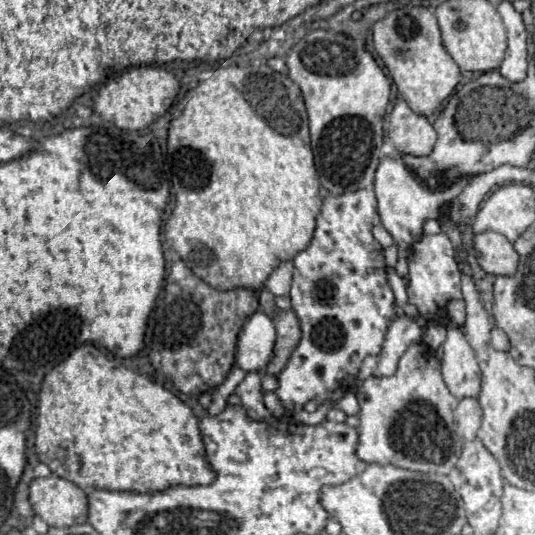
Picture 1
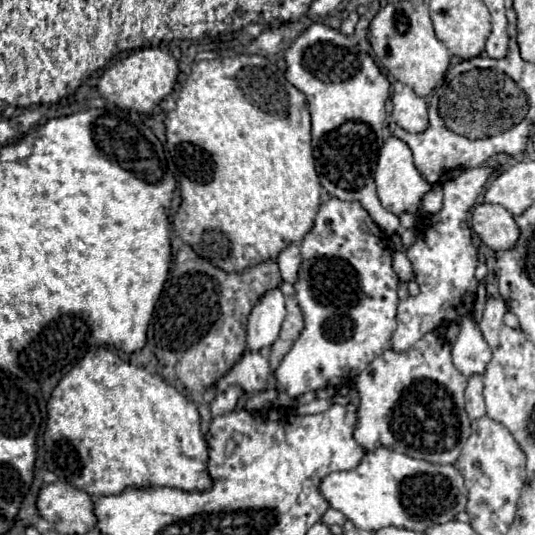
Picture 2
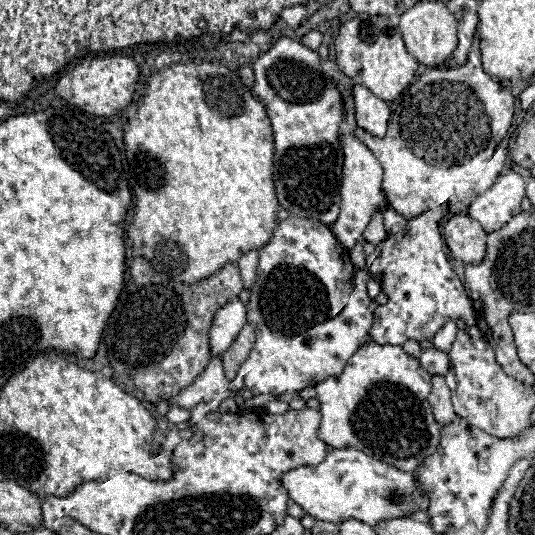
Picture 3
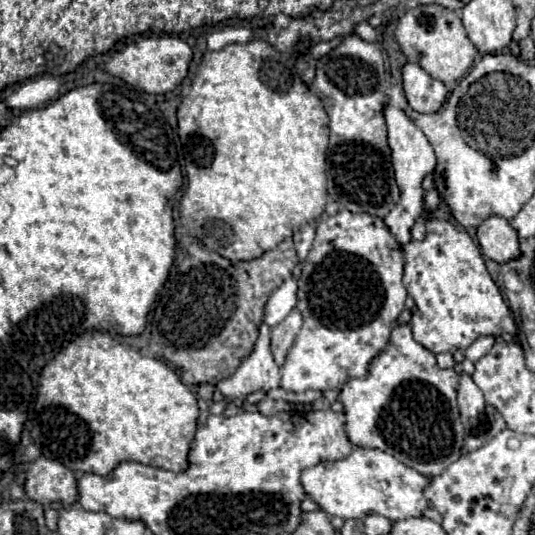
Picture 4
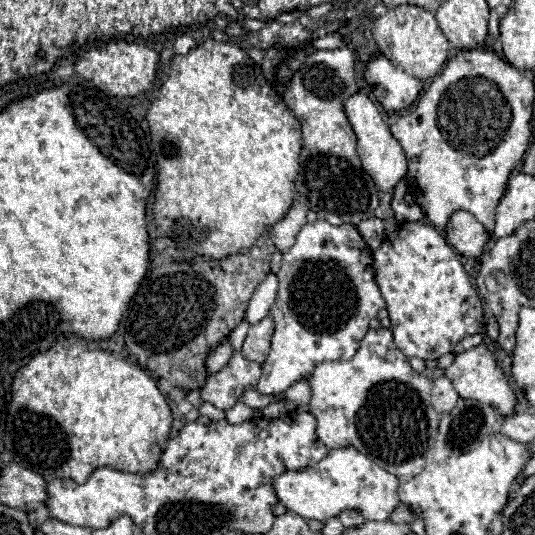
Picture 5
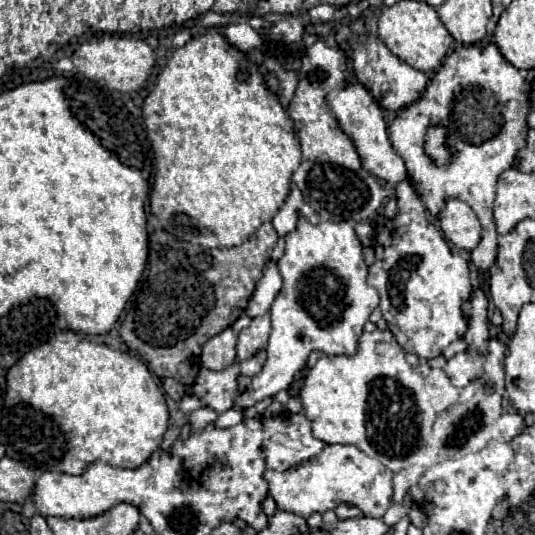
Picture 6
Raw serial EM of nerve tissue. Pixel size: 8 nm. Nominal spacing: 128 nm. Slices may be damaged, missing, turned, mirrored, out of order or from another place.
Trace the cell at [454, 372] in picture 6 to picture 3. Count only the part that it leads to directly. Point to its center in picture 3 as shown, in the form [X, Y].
[481, 392]

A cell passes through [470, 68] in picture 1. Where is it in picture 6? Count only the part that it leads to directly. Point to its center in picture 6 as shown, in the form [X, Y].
[465, 16]

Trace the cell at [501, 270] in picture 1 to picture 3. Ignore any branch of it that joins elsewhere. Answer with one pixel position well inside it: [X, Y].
[467, 238]

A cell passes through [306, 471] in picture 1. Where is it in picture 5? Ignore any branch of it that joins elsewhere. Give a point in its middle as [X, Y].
[216, 478]

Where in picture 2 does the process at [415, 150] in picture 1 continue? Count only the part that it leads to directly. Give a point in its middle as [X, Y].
[410, 112]

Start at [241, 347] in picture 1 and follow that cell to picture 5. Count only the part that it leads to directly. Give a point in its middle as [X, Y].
[259, 307]

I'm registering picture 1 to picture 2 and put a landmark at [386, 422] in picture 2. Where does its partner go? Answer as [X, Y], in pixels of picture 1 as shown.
[376, 433]

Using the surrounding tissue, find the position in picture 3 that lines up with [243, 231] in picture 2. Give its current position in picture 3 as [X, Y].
[200, 251]

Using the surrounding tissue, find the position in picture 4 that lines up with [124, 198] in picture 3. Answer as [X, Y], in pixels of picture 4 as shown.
[178, 184]

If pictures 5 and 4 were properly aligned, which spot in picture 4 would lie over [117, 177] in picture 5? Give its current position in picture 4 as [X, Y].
[142, 167]

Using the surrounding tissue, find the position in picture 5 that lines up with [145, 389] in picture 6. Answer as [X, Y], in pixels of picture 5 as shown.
[145, 389]

